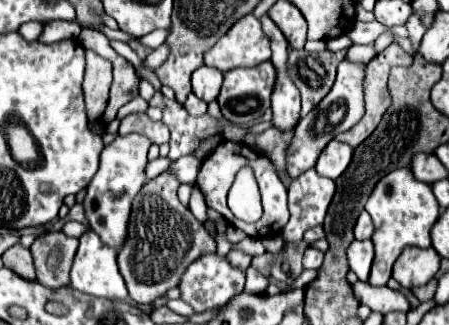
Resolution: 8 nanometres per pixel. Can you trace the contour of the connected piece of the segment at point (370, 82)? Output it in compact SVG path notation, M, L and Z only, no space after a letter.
M391 44L367 64L365 82L363 82L365 114L351 130L337 134L335 136L337 140L343 140L355 148L377 128L377 124L381 122L381 116L391 104L391 98L387 92L389 70L393 66L411 66L411 62L413 62L411 54L407 54L399 44Z

